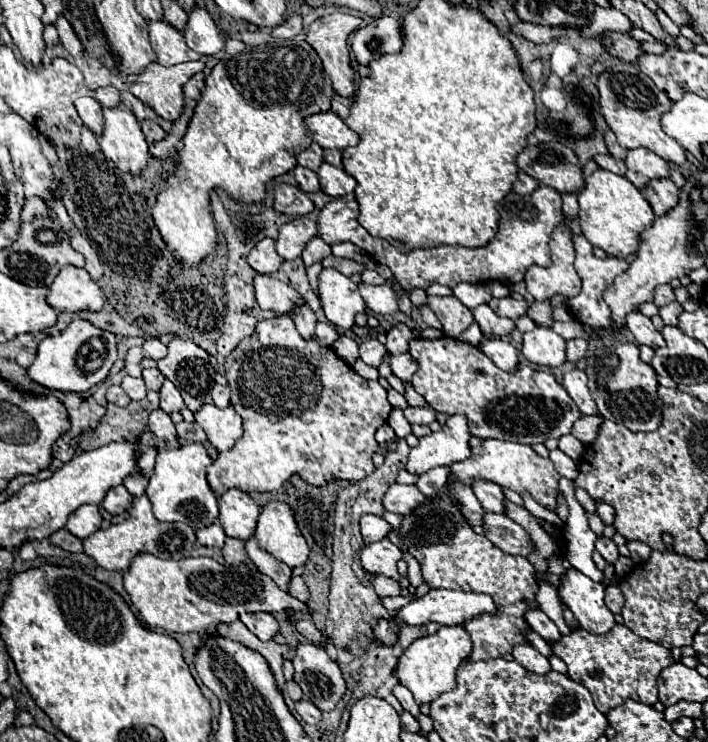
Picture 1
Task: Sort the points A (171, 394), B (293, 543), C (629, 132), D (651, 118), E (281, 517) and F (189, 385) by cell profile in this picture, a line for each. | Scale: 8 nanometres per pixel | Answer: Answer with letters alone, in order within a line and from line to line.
A
B E
C D
F

